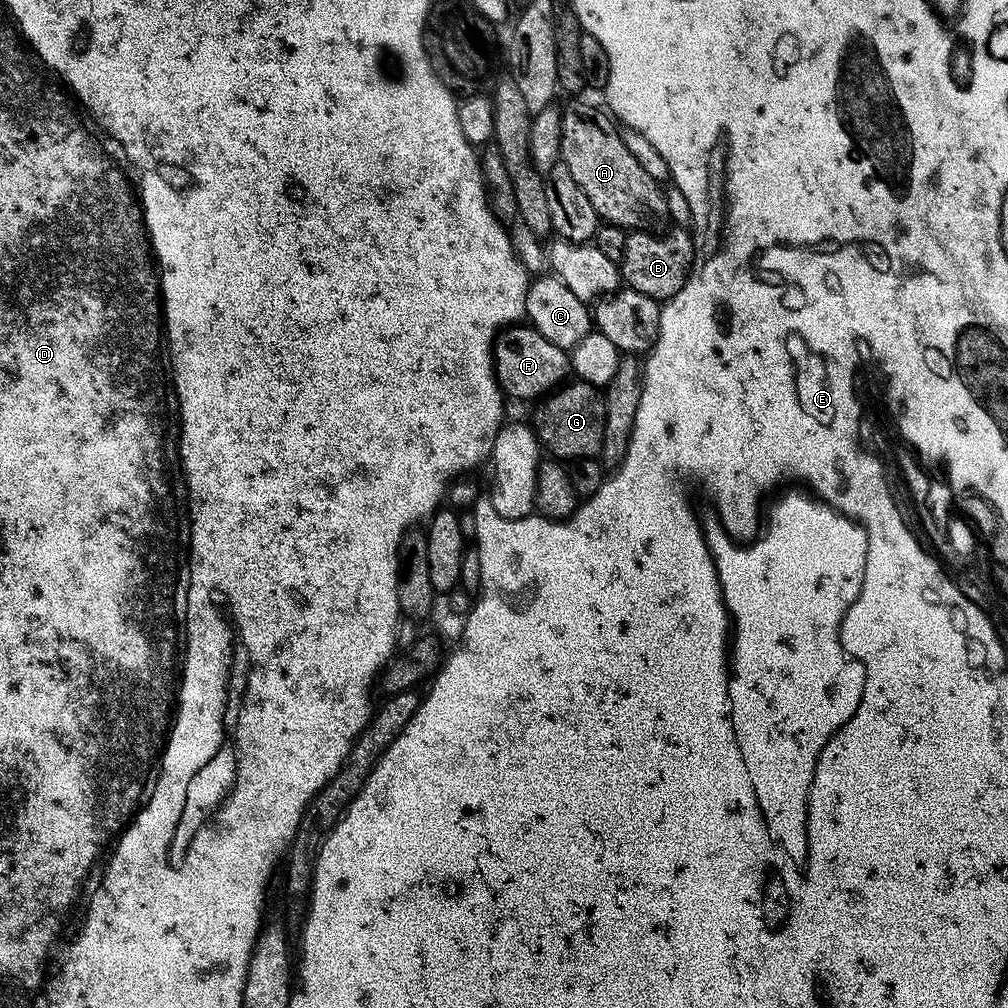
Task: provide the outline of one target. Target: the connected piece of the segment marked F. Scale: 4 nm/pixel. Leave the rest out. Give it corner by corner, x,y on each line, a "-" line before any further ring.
533,326
505,328
494,341
492,362
500,387
516,400
535,401
559,388
570,376
569,353
544,338

